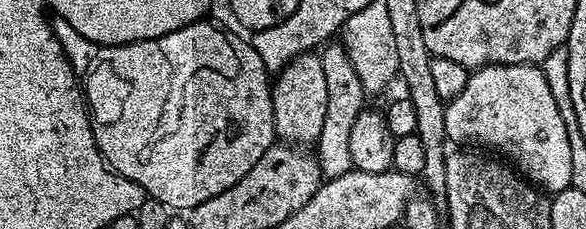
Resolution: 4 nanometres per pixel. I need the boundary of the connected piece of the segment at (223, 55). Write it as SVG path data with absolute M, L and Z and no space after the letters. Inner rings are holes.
M208 19L182 27L181 31L184 32L184 43L182 35L178 35L178 41L168 39L162 43L162 38L155 37L149 41L131 41L128 45L105 45L97 48L88 65L88 78L85 81L83 78L82 81L92 134L109 169L120 177L138 183L138 187L142 187L151 200L162 203L170 211L191 211L206 203L206 199L222 195L222 191L238 183L238 179L242 179L242 175L246 175L246 171L250 171L250 167L254 167L254 163L258 163L258 159L262 159L262 155L266 155L268 148L277 140L270 74L258 51L254 51L254 47L250 47L229 29ZM166 61L174 63L174 73L164 73ZM182 69L204 69L204 101L210 101L208 125L196 125L196 129L190 129L190 133L172 137L172 143L156 145L156 141L160 141L160 133L164 137L166 131L174 131L174 123L178 123L176 115L182 115L182 111L178 111L182 105L178 97L182 95L180 81L186 81L188 77ZM166 149L170 149L168 157L164 155Z

